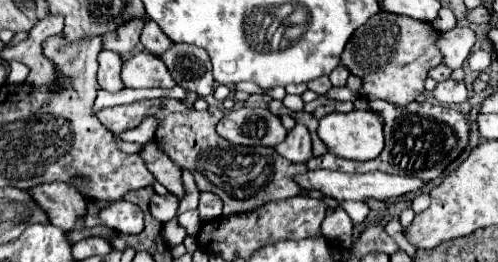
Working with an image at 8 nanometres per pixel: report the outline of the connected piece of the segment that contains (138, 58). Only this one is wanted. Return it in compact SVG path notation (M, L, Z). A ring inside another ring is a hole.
M145 50L137 52L123 64L121 72L123 84L127 88L173 88L175 80L171 80L167 66L155 54L147 54Z

